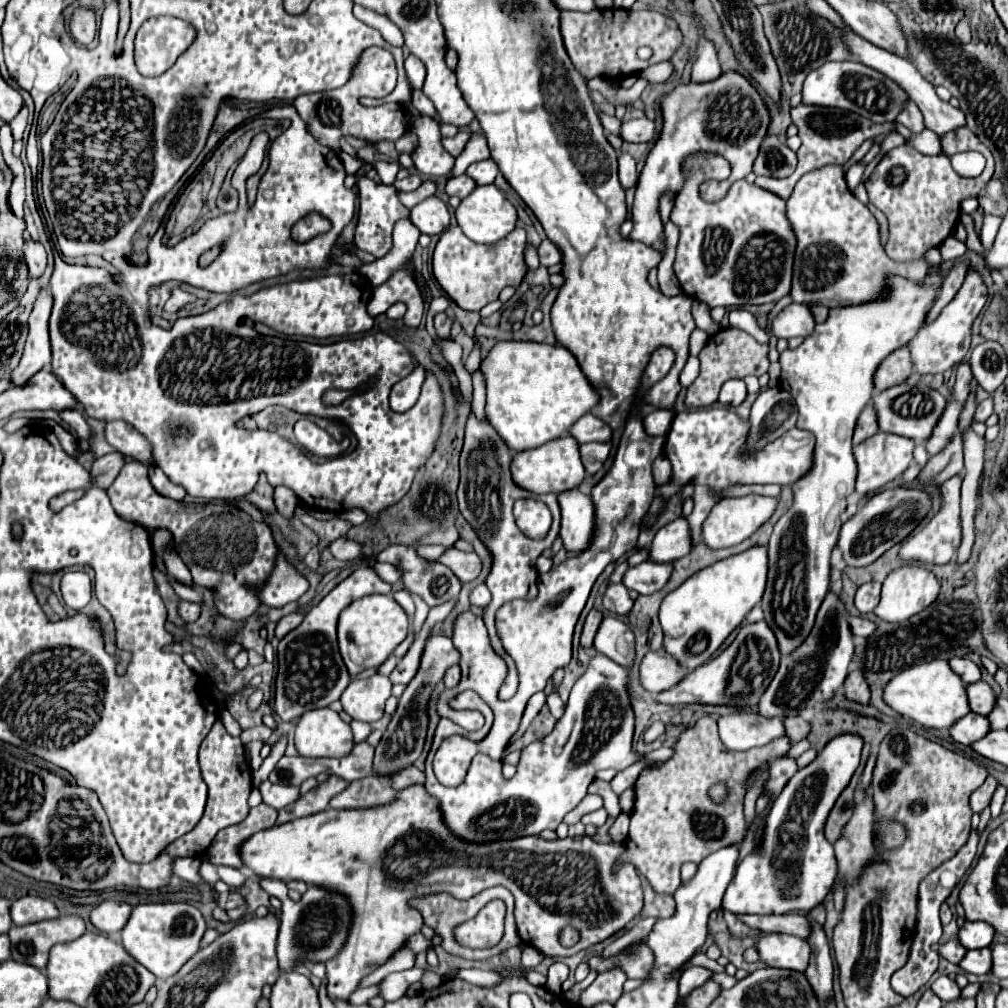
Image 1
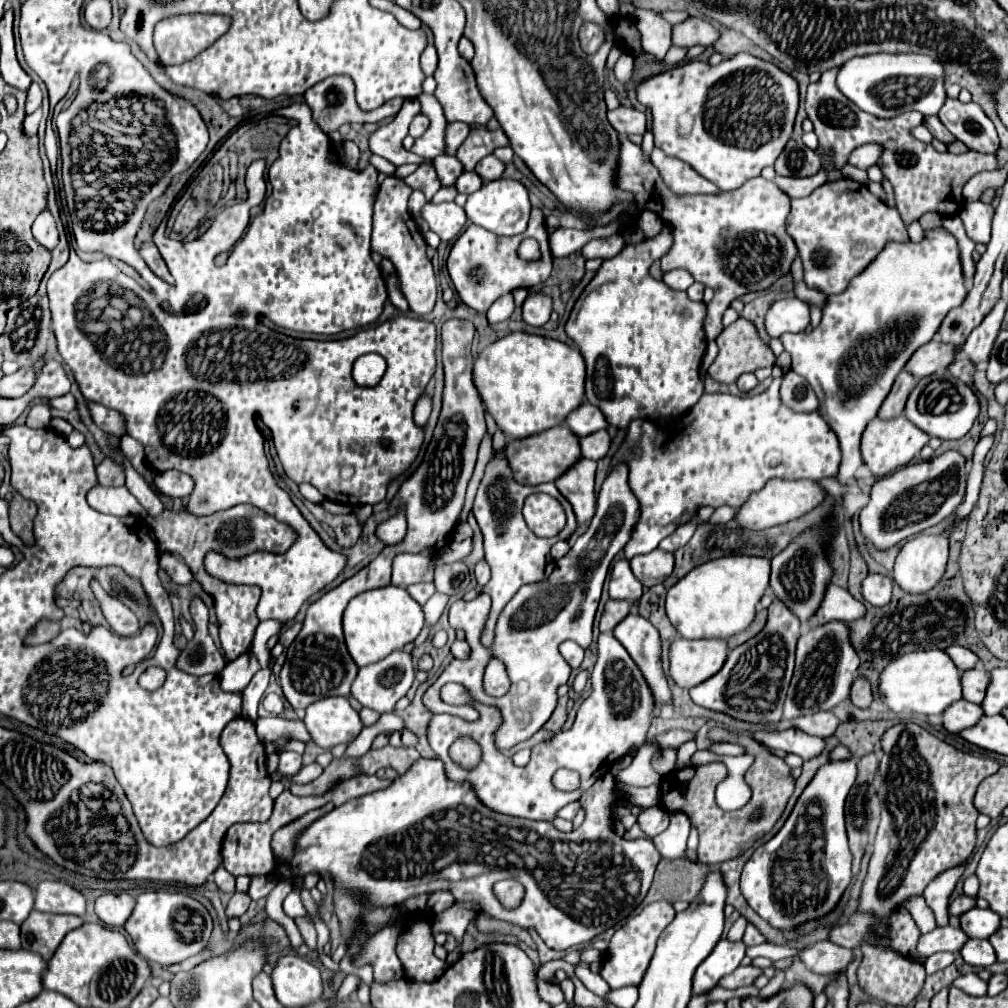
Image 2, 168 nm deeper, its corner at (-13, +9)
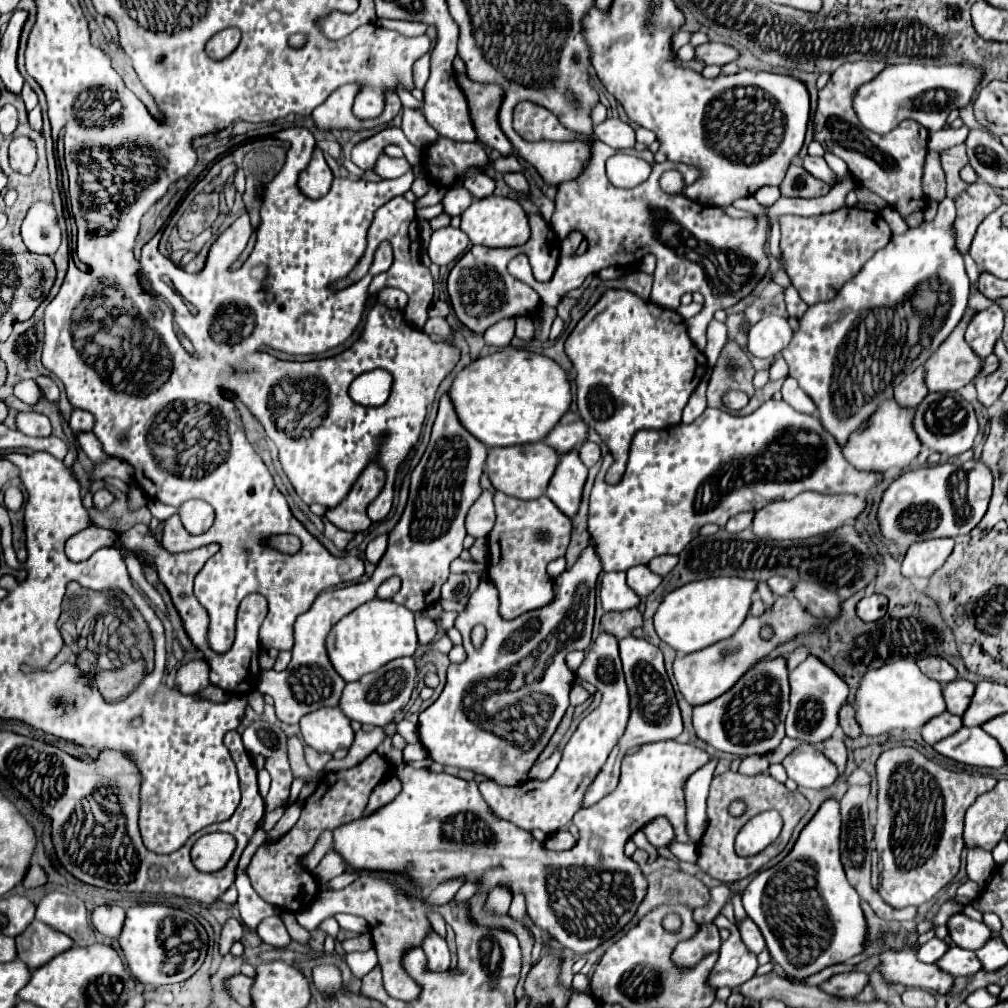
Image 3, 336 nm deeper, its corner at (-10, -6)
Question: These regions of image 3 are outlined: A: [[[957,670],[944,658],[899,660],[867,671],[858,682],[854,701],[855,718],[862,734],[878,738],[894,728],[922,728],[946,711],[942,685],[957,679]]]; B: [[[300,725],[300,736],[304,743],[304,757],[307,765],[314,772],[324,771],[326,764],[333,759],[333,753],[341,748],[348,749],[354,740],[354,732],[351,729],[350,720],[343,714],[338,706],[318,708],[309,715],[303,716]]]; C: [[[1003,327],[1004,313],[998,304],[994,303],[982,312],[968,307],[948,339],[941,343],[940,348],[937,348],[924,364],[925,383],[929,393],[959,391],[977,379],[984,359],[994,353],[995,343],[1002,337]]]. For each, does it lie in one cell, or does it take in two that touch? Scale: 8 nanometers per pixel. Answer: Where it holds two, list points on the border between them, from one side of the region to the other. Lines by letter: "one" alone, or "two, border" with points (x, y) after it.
A: two, border (916, 661), (916, 665), (928, 677), (942, 684)
B: two, border (304, 745), (309, 745), (316, 751), (327, 752), (331, 755)
C: two, border (976, 311), (965, 328), (963, 337), (966, 343), (983, 359)

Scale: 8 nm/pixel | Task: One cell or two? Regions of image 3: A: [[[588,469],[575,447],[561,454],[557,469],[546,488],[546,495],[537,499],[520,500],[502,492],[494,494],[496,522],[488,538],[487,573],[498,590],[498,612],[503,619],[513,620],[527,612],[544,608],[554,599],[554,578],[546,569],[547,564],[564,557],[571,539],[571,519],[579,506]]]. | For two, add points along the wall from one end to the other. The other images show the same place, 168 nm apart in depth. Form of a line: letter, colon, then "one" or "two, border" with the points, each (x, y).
A: two, border (546, 494), (558, 507), (570, 519)

